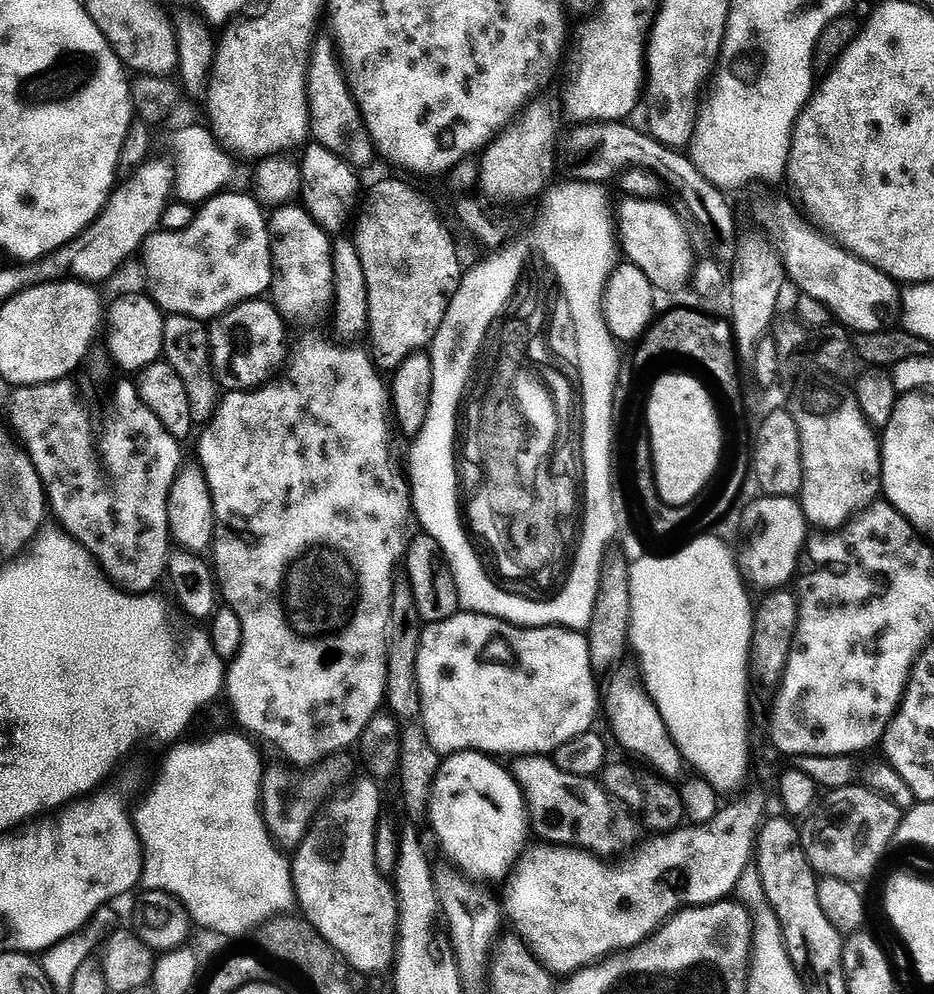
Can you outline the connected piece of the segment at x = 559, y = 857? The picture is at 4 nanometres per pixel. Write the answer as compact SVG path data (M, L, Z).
M536 842L533 848L525 847L507 877L508 885L504 888L504 896L502 895L502 912L507 923L508 920L512 923L511 931L524 941L528 951L549 973L572 974L577 969L591 965L597 958L611 953L608 951L638 945L656 932L652 920L632 920L632 924L628 924L628 908L624 908L620 900L608 900L608 892L604 892L604 888L612 888L612 896L616 896L616 892L624 896L624 872L612 872L612 876L608 876L612 864L607 868L600 868L600 862L592 864L591 851L570 846L566 852L556 852L558 847L558 844L547 842Z

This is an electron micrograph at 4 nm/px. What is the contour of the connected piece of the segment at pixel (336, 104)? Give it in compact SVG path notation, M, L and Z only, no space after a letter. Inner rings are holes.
M320 38L315 41L312 62L308 66L308 119L311 139L353 169L368 168L378 160L376 145L372 143L372 137L364 127L364 119L348 87L338 54L333 45L325 40Z

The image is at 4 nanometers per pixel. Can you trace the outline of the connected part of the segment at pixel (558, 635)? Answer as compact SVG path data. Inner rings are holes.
M467 610L461 611L459 614L446 618L442 622L437 624L429 624L420 633L420 645L418 646L418 658L416 659L416 689L420 691L420 715L418 717L419 723L422 722L422 731L427 737L428 744L434 746L434 750L440 753L441 757L447 758L452 756L456 752L483 752L485 754L497 754L496 752L510 752L512 756L543 756L545 754L551 754L556 751L558 746L562 746L562 742L566 742L570 738L574 738L578 734L583 732L593 731L594 725L592 724L596 720L596 712L598 716L598 709L602 704L602 696L598 691L596 692L596 681L598 681L598 676L596 672L593 671L591 664L591 650L588 648L589 637L585 635L583 631L573 630L571 628L562 628L559 626L543 628L526 628L523 626L517 626L508 623L507 620L500 620L497 616L482 616L479 612L470 612Z

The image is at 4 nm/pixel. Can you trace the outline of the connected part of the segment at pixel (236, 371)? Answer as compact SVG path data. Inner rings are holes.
M264 298L238 304L219 317L210 328L212 368L219 387L224 390L255 390L269 383L273 372L280 367L283 369L290 356L288 332L284 327L284 317L275 304Z

